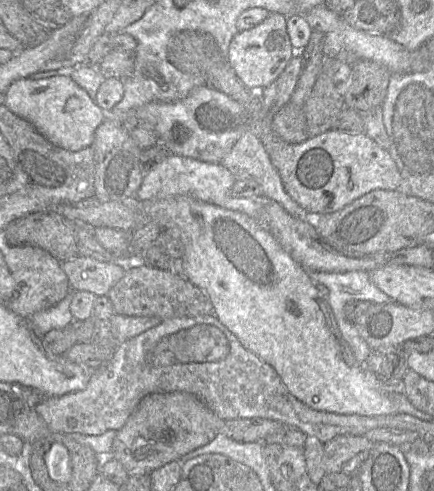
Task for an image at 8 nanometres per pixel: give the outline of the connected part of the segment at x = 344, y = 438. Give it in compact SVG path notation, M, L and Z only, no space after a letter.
M339 435L325 442L323 464L326 473L356 474L374 444L364 435Z

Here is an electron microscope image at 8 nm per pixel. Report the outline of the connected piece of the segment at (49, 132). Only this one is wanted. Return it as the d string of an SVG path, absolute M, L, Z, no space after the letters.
M67 76L19 79L4 94L5 107L29 121L50 143L68 151L79 151L90 146L96 128L105 119L105 111Z

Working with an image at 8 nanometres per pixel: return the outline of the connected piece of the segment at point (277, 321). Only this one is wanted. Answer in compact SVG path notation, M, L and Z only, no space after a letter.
M187 195L166 197L153 201L143 201L145 203L146 219L156 222L161 229L176 229L184 244L184 253L181 259L174 259L175 273L182 275L193 285L203 290L213 304L213 313L217 319L231 331L249 351L256 354L264 362L271 365L281 377L288 391L299 401L311 409L331 412L342 415L363 415L378 416L392 415L396 413L395 404L392 401L391 392L401 391L387 388L364 364L357 361L349 344L343 338L334 315L326 299L318 292L315 283L311 279L309 272L296 263L293 258L275 240L269 230L263 228L257 221L248 215L228 210L213 204L205 203Z

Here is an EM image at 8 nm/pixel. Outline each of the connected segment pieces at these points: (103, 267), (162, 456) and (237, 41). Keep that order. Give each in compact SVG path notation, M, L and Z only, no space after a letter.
M80 255L62 262L62 268L73 291L87 291L97 296L106 296L109 290L124 276L127 269L122 264L100 262Z
M151 393L139 402L125 425L117 431L111 457L118 460L129 474L149 474L212 441L223 431L225 421L192 394Z
M270 13L263 21L247 30L238 31L231 39L228 62L247 89L256 92L271 84L296 52L287 33L286 22L286 16Z

